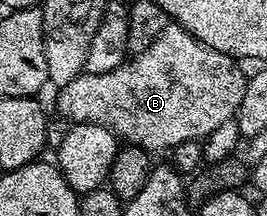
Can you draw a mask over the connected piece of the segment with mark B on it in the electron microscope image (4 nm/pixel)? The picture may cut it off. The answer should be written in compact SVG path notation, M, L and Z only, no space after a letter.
M170 23L146 51L135 54L122 67L106 71L106 75L83 72L70 83L59 86L55 112L68 123L106 127L121 142L137 145L139 149L170 151L178 143L209 137L214 127L235 118L248 82L246 73L236 65L239 65L237 58L206 47L206 43L194 39L182 26Z

